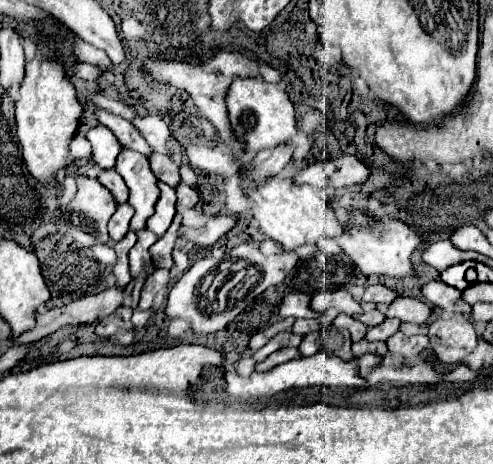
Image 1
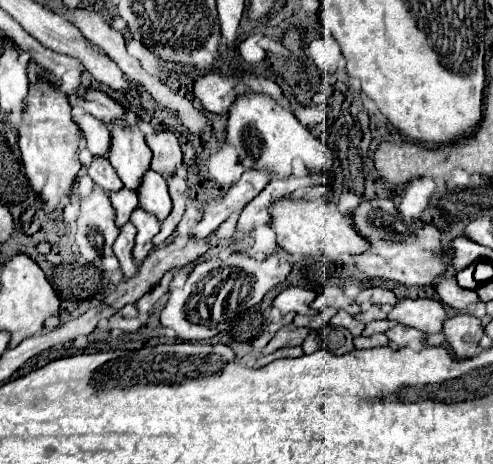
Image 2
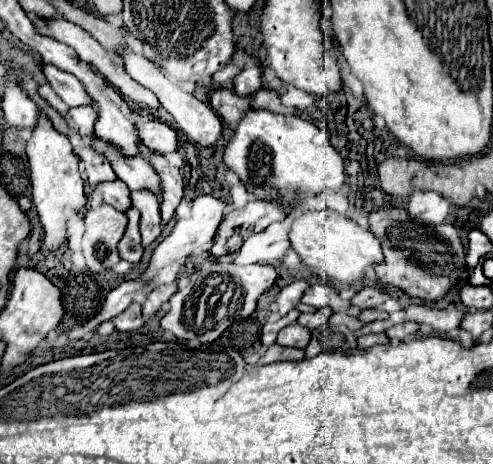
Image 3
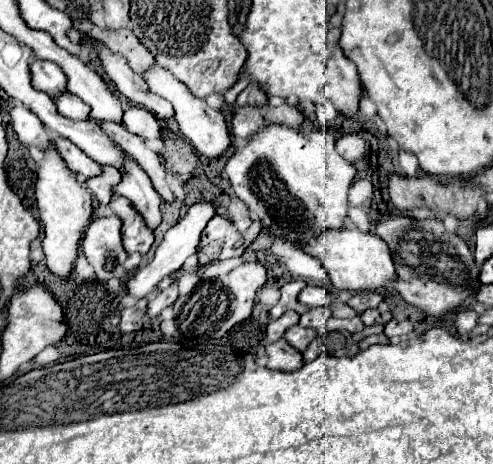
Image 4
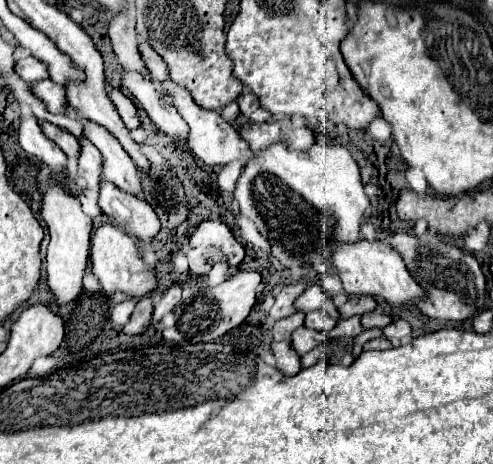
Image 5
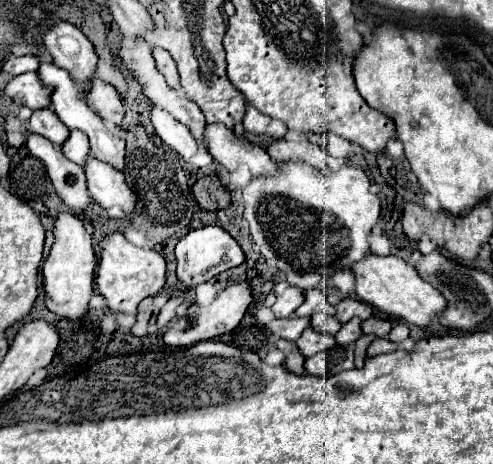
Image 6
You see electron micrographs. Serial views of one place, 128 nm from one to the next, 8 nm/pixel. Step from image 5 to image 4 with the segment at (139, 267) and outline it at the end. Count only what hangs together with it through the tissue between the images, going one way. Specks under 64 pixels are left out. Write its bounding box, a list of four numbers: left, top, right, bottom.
[82,214,128,280]

